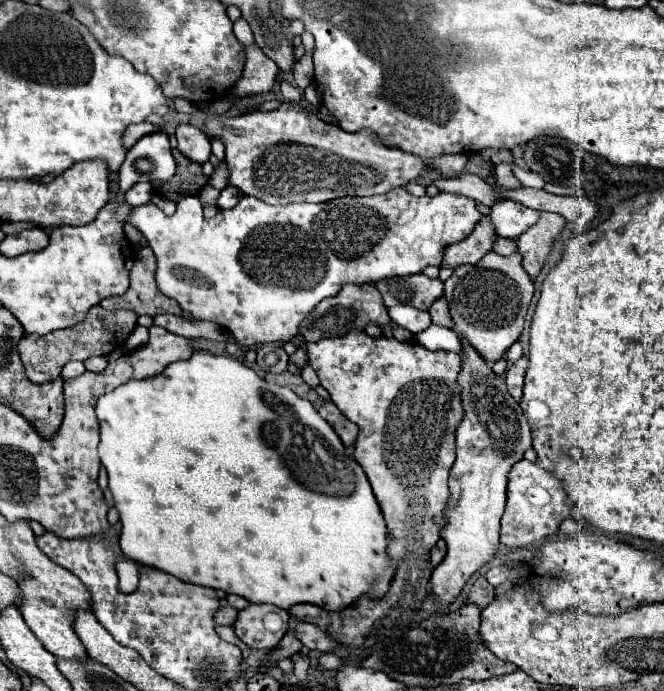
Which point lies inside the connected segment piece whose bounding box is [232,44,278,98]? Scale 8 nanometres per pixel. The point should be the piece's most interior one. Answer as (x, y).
(259, 76)

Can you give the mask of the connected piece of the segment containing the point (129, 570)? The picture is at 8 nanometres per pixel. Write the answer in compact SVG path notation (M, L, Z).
M118 560L118 590L124 594L130 594L138 588L138 564L132 560Z

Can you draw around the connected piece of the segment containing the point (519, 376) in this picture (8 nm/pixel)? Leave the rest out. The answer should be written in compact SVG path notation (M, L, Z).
M522 356L520 360L516 360L504 374L506 378L506 386L508 386L508 392L512 394L512 398L516 402L520 402L522 398L522 386L524 386L524 374L526 374L526 366L528 366L528 358Z

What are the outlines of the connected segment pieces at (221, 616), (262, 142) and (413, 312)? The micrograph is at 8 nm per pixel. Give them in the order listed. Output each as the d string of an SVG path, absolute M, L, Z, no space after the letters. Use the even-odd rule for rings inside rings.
M220 606L216 610L214 620L216 620L216 624L228 624L228 626L232 626L232 622L236 620L236 614L238 614L238 610L234 610L232 606Z
M286 102L270 112L256 110L236 118L210 118L204 132L222 138L230 184L268 204L318 204L342 196L386 194L428 170L426 160L396 146L386 146L372 130L346 132L322 122L298 102Z
M406 304L390 308L388 314L390 314L390 318L392 318L394 324L410 330L412 334L418 334L418 332L426 330L432 324L428 310L416 310L416 308L406 306Z

